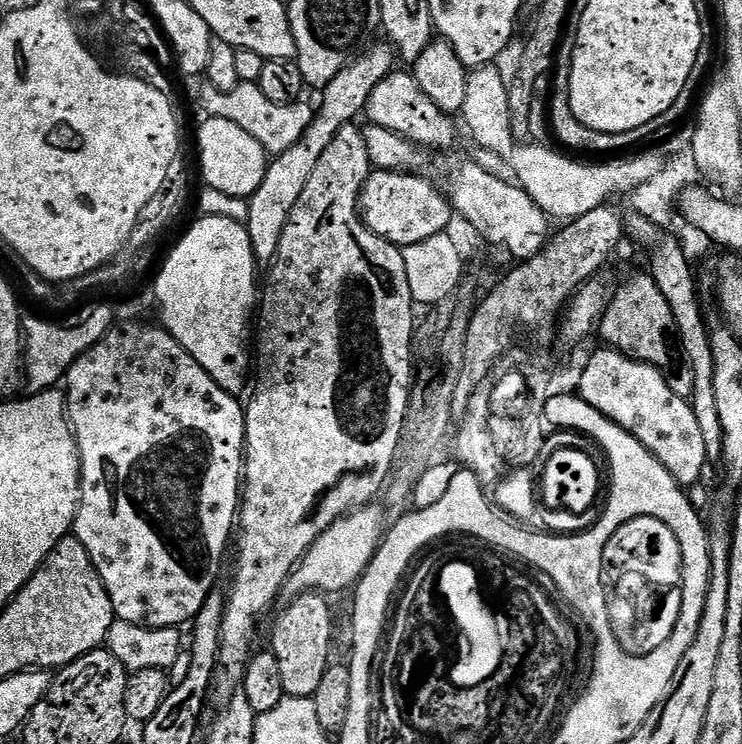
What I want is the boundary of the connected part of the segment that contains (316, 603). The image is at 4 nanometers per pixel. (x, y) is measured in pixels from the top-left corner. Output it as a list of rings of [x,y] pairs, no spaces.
[[[304,590],[297,600],[292,600],[280,612],[276,625],[272,628],[272,644],[270,650],[274,658],[278,658],[278,667],[282,674],[282,686],[285,696],[313,696],[322,682],[322,674],[326,674],[332,648],[332,612],[323,595],[315,590]]]

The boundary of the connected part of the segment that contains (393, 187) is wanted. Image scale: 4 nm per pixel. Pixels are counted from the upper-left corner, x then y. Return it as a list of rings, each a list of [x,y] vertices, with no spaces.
[[[373,171],[360,191],[360,210],[371,232],[401,249],[443,233],[454,220],[452,206],[444,193],[432,181],[407,172]]]

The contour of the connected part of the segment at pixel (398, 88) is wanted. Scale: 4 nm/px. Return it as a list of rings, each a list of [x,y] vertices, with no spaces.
[[[394,70],[378,86],[374,86],[374,94],[370,94],[366,109],[367,119],[378,126],[386,126],[386,130],[394,130],[399,136],[413,140],[415,144],[423,144],[429,150],[448,150],[456,140],[456,124],[449,113],[444,112],[418,86],[416,77],[411,71]]]

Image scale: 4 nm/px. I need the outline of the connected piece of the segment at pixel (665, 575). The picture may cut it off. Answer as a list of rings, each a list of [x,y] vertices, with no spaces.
[[[639,516],[624,523],[611,535],[603,550],[604,568],[616,570],[618,574],[637,574],[651,587],[668,590],[677,587],[682,580],[681,544],[668,524],[660,519]]]

